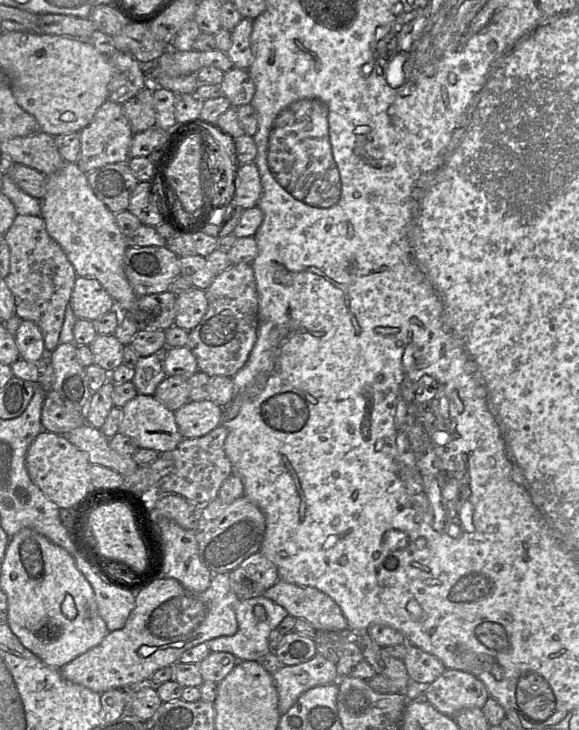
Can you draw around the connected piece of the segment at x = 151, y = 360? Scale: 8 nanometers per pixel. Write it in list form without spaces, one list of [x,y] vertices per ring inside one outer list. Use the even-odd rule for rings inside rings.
[[[162,354],[139,357],[132,382],[138,394],[154,396],[157,386],[166,377]]]

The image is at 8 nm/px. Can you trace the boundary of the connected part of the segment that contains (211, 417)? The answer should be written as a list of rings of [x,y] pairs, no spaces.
[[[210,399],[189,401],[174,415],[183,438],[199,438],[221,425],[223,408]]]

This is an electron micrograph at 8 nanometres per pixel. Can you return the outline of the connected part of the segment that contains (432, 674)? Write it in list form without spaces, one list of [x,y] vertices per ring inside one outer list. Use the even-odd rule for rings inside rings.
[[[409,645],[407,654],[402,660],[411,681],[420,684],[432,683],[446,669],[440,659],[413,645]]]

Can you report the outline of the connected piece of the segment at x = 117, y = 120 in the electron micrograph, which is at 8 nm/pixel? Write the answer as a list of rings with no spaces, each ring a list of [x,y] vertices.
[[[106,100],[97,110],[93,120],[79,132],[80,153],[76,165],[84,173],[89,173],[107,164],[128,162],[131,158],[130,143],[133,135],[122,105]]]

